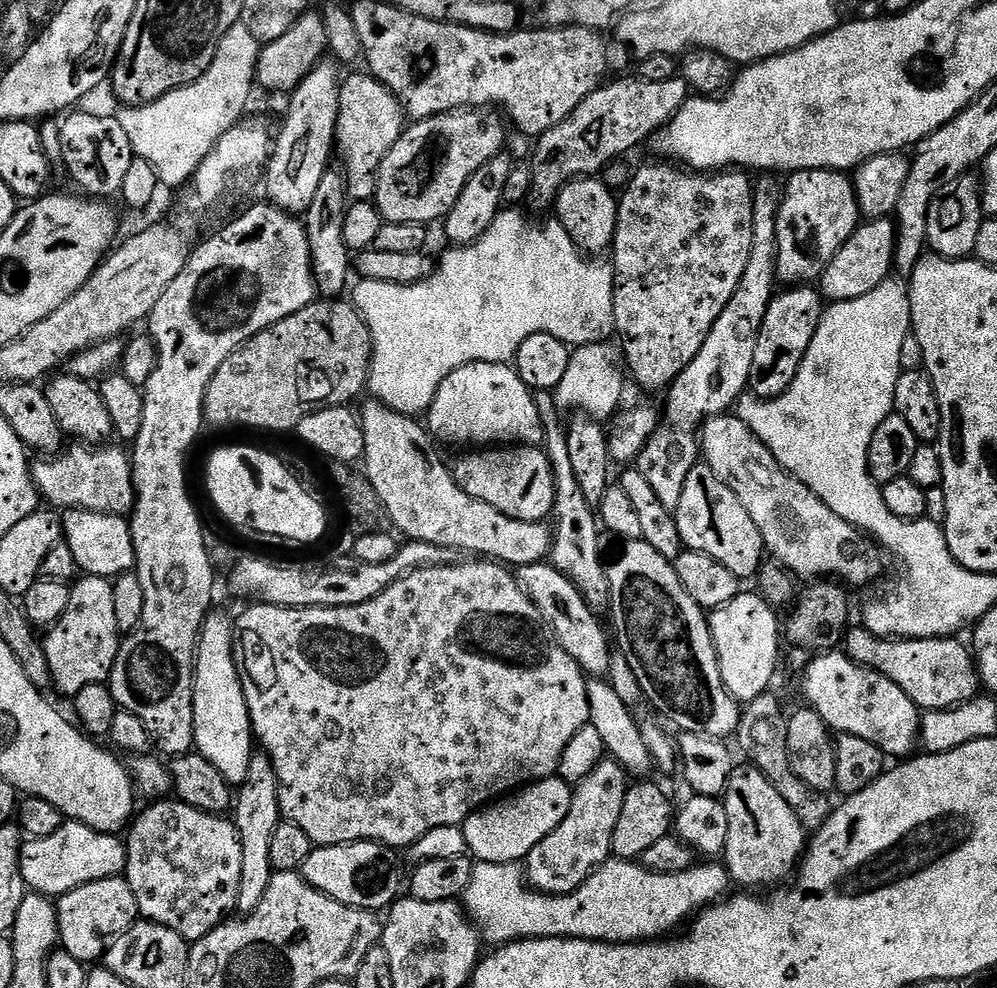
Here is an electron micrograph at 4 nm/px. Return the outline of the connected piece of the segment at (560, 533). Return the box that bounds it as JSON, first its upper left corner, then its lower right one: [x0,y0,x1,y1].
[534,391,612,610]

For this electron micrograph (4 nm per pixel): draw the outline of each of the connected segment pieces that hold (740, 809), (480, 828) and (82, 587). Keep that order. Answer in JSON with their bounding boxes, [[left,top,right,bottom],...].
[[722,767,806,889],[462,775,573,864],[42,575,122,698]]

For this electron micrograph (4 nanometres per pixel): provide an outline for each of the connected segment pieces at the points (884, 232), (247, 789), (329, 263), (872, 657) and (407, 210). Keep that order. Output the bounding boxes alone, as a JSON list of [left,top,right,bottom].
[[818,219,896,302],[234,755,282,914],[302,170,350,298],[846,626,981,712],[374,110,505,226]]

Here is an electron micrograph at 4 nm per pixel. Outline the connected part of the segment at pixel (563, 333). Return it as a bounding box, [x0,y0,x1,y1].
[351,210,616,418]

